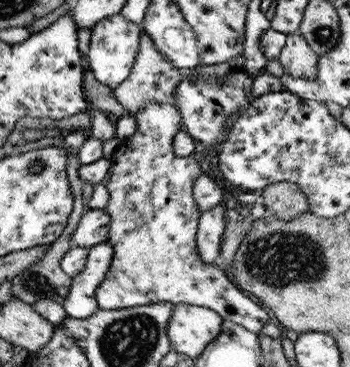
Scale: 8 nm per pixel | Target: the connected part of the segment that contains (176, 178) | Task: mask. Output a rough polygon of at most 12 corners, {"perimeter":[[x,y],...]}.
{"perimeter":[[175,105],[119,140],[105,184],[115,253],[100,309],[188,303],[270,321],[201,260],[195,158]]}

